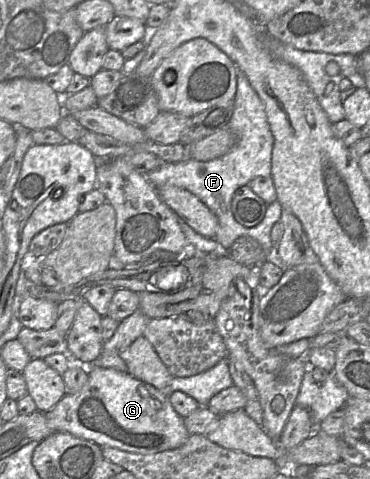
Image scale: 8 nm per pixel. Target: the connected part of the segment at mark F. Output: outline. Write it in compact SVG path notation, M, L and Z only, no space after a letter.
M239 70L234 111L227 128L236 137L236 143L222 157L206 162L189 159L178 163L164 163L160 168L146 174L146 176L155 188L172 185L191 192L217 217L218 229L214 239L198 234L181 220L181 228L190 250L200 254L217 254L220 253L220 249L229 249L238 238L248 236L259 242L268 256L273 256L276 244L272 242L270 233L274 224L281 218L282 206L280 202L275 200L268 204L263 220L254 227L244 227L238 223L231 210L231 201L238 188L248 185L256 177L271 176L274 144L265 106L250 85L246 75Z

